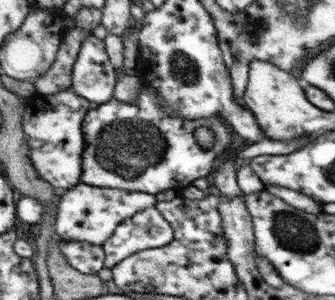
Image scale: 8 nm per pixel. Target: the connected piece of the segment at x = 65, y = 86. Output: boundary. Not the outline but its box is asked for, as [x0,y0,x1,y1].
[33,26,91,95]

